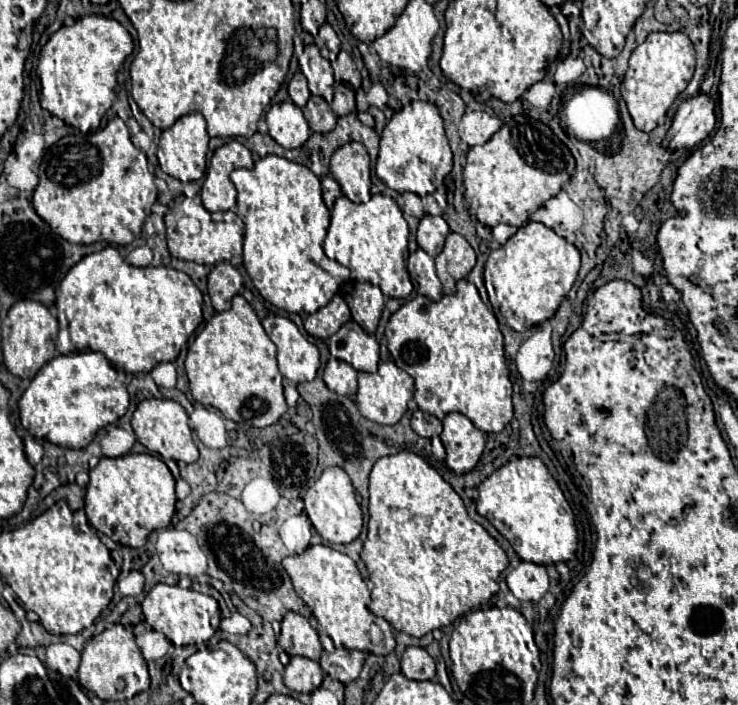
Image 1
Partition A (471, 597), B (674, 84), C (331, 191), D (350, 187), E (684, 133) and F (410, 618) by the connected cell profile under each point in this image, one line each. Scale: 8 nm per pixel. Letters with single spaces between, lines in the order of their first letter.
A F
B
C
D
E

